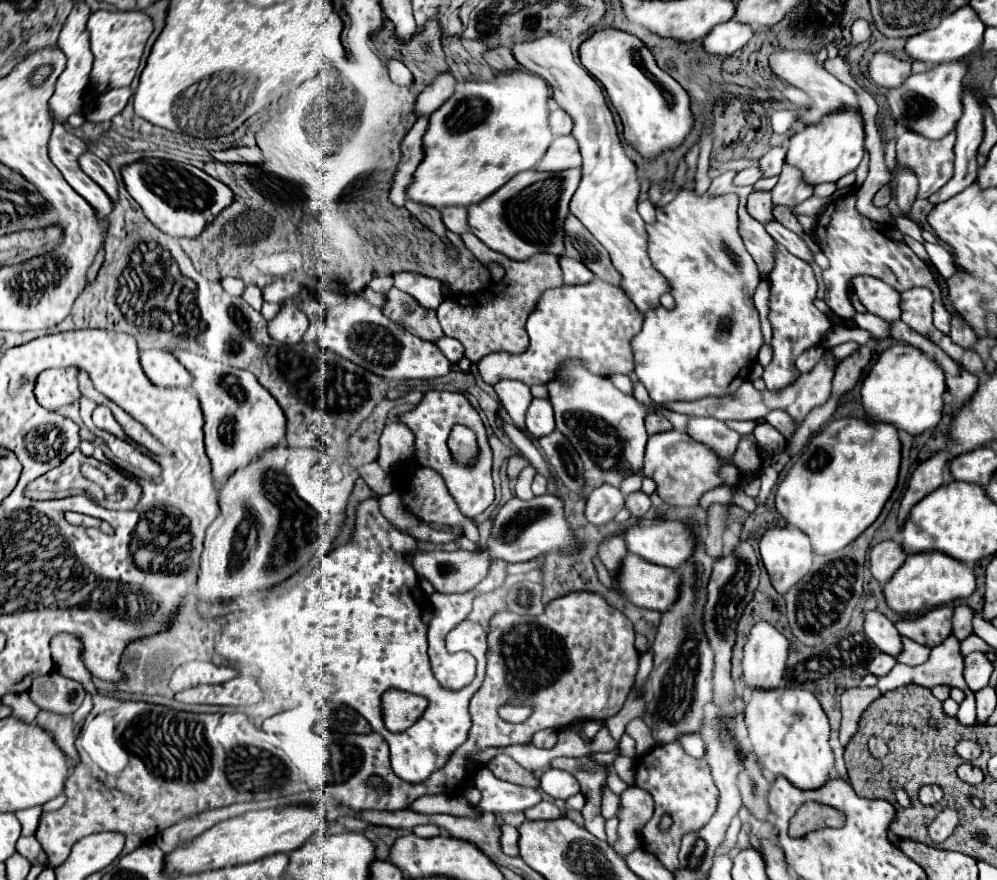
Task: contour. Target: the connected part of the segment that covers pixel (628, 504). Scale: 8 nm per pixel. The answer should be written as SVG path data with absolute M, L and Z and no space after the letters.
M631 492L625 498L625 508L631 512L633 518L641 518L651 508L651 498L645 492Z

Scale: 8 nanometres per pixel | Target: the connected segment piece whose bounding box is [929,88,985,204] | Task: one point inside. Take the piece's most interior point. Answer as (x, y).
(970, 130)

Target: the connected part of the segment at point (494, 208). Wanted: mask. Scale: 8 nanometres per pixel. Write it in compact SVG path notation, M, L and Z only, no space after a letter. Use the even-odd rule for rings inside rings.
M579 168L563 172L521 172L493 196L485 198L483 204L469 206L469 228L483 244L509 256L511 260L527 260L529 256L541 252L561 256L561 252L565 250L563 222L569 214L569 200L573 198L579 182Z

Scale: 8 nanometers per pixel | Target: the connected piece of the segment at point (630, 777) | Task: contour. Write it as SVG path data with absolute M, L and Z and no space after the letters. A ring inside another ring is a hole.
M617 756L615 762L613 762L617 774L631 786L635 784L635 760L631 758L625 758L625 756Z

